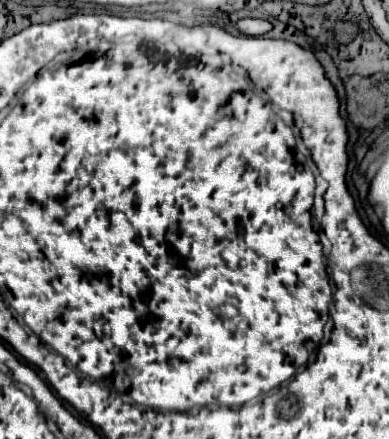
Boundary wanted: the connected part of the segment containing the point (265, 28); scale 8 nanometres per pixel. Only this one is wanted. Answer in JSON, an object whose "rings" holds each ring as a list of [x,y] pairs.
{"rings":[[[240,19],[238,21],[238,29],[244,35],[252,35],[252,37],[260,37],[272,31],[272,23],[264,21],[264,19]]]}

